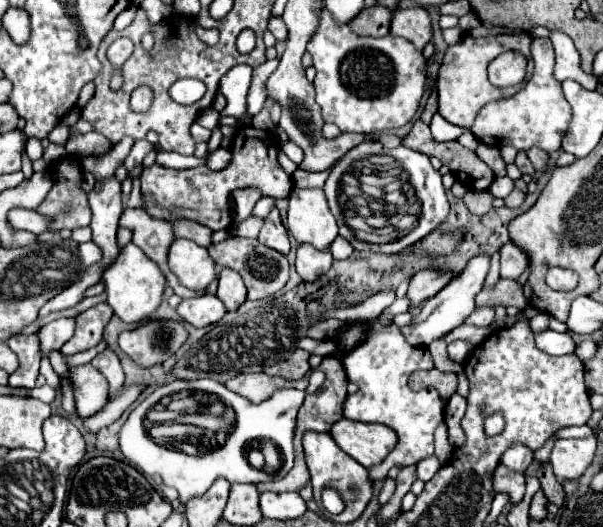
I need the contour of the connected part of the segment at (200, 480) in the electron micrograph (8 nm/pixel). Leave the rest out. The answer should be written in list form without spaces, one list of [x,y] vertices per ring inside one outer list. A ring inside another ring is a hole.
[[[176,380],[176,382],[170,382],[170,384],[164,384],[160,388],[156,388],[144,402],[140,402],[138,408],[134,408],[126,420],[126,424],[122,426],[120,434],[118,434],[118,440],[120,440],[120,448],[122,448],[122,454],[124,458],[134,466],[138,468],[144,476],[162,476],[162,480],[168,484],[168,486],[174,486],[180,494],[180,502],[188,502],[192,496],[198,496],[198,494],[204,494],[212,482],[220,476],[224,476],[228,482],[244,482],[244,484],[258,484],[258,482],[270,482],[270,480],[276,480],[276,474],[268,474],[264,470],[256,470],[250,466],[248,462],[248,450],[252,450],[256,446],[256,442],[260,440],[272,440],[276,446],[278,446],[278,452],[280,452],[280,458],[282,458],[282,466],[278,470],[280,478],[292,468],[294,464],[294,444],[292,444],[292,434],[294,434],[294,428],[296,428],[296,414],[304,402],[304,392],[300,390],[294,390],[294,388],[282,388],[282,390],[276,390],[276,394],[268,400],[264,400],[262,404],[252,404],[248,402],[246,398],[240,398],[238,394],[230,392],[224,384],[218,384],[214,380],[194,380],[194,382],[186,382],[186,380]],[[182,390],[188,390],[188,392],[206,392],[206,394],[214,394],[218,396],[224,404],[228,404],[230,408],[234,408],[234,414],[236,414],[236,426],[234,426],[234,432],[226,438],[224,446],[212,450],[212,452],[206,452],[206,454],[198,454],[198,456],[188,456],[184,452],[176,452],[176,450],[170,450],[170,448],[164,448],[164,446],[158,446],[150,436],[148,436],[148,430],[144,426],[144,418],[148,414],[148,410],[160,402],[164,396],[168,394],[176,394],[176,392],[182,392]]]

